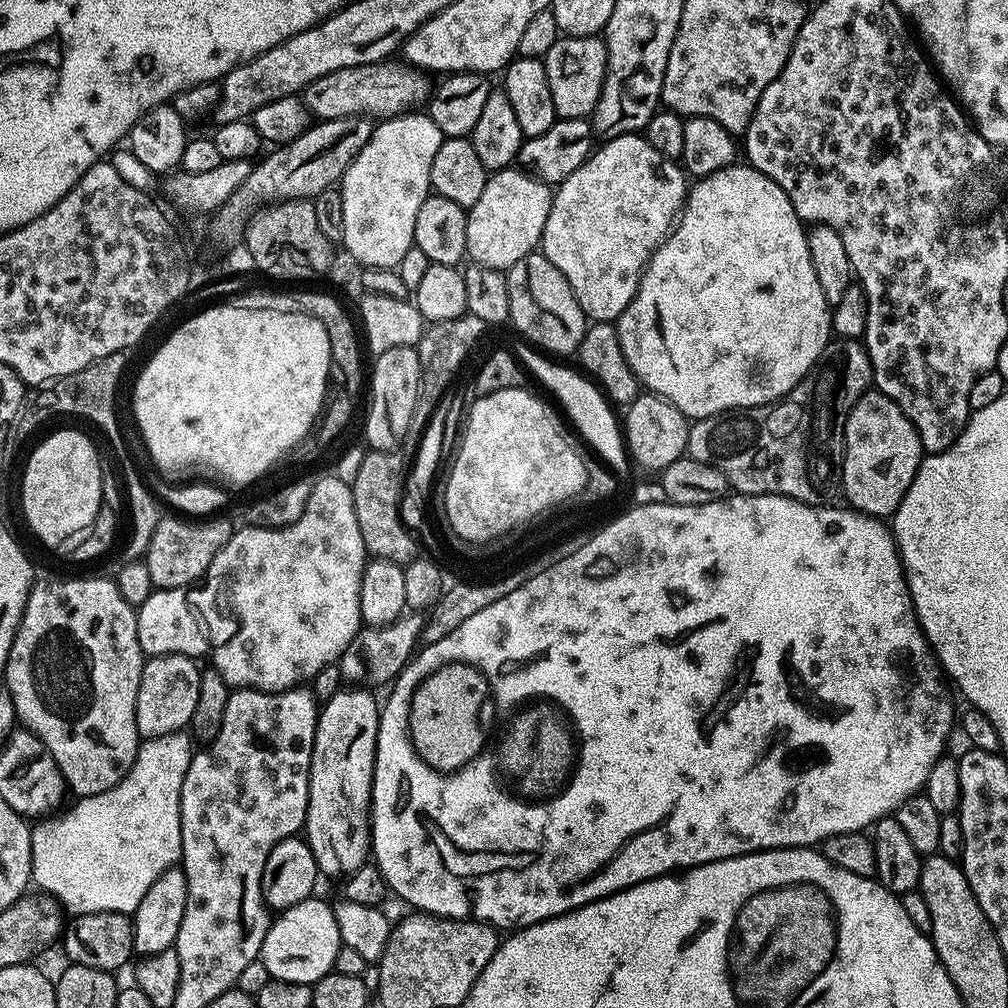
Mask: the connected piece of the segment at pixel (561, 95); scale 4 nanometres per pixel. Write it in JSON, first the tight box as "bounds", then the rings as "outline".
{"bounds":[542,35,608,120],"outline":[[[599,35],[564,36],[556,40],[554,46],[542,57],[546,78],[550,82],[550,98],[554,98],[554,110],[561,120],[585,119],[595,112],[600,95],[604,90],[604,79],[608,76],[608,46]]]}

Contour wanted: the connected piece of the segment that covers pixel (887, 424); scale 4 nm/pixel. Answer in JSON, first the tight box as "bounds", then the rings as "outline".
{"bounds":[843,390,925,517],"outline":[[[878,390],[863,392],[850,410],[844,427],[843,499],[848,499],[849,501],[845,501],[855,511],[863,512],[866,516],[891,517],[902,498],[908,494],[910,482],[914,482],[914,474],[918,474],[918,466],[925,455],[924,447],[920,444],[920,436],[903,410],[889,396]]]}

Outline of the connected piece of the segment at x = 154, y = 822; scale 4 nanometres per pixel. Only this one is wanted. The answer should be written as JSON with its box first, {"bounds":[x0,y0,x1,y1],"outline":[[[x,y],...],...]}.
{"bounds":[33,730,194,917],"outline":[[[181,730],[145,739],[127,776],[113,788],[77,799],[72,812],[56,825],[33,827],[35,887],[48,892],[44,894],[59,901],[73,917],[87,912],[135,913],[146,890],[181,859],[180,789],[194,755],[191,738]]]}

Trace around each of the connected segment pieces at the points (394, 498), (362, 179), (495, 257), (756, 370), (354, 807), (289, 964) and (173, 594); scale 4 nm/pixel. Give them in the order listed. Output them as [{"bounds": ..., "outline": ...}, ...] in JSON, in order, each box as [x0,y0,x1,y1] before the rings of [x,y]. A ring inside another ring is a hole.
[{"bounds":[352,450,417,566],"outline":[[[368,450],[358,466],[358,474],[352,486],[354,514],[358,518],[358,530],[362,530],[365,553],[373,557],[393,560],[401,566],[416,559],[417,537],[413,535],[400,516],[400,502],[406,481],[406,456],[400,450]]]},{"bounds":[339,114,446,268],"outline":[[[405,114],[381,119],[372,129],[366,146],[352,159],[352,165],[344,171],[339,185],[342,194],[342,222],[344,223],[345,248],[364,268],[396,268],[402,262],[406,250],[413,248],[414,218],[418,218],[418,206],[430,194],[430,166],[438,146],[446,138],[427,114]]]},{"bounds":[466,166,554,270],"outline":[[[509,166],[491,173],[482,198],[467,209],[466,256],[471,263],[507,270],[541,247],[554,192],[544,180],[519,170],[524,171]]]},{"bounds":[614,162,833,421],"outline":[[[737,162],[730,168],[723,168],[722,171],[716,172],[714,175],[706,176],[695,181],[696,184],[691,185],[690,191],[686,196],[686,203],[678,217],[678,223],[673,227],[669,237],[652,253],[652,258],[648,262],[648,267],[644,269],[643,276],[640,277],[640,285],[636,291],[636,297],[630,302],[630,306],[614,321],[616,325],[616,333],[622,342],[623,353],[627,356],[627,361],[631,364],[637,378],[640,379],[641,385],[649,393],[658,395],[663,400],[668,400],[673,406],[683,414],[683,416],[691,418],[693,421],[701,420],[707,416],[719,416],[721,412],[730,412],[733,410],[747,410],[749,408],[758,408],[761,406],[771,405],[773,402],[779,402],[787,396],[790,390],[794,390],[794,386],[798,386],[798,382],[804,375],[814,367],[820,360],[820,355],[824,353],[830,341],[833,339],[832,331],[832,308],[826,302],[826,294],[822,294],[822,286],[818,283],[818,274],[814,274],[814,262],[810,262],[810,250],[808,249],[808,232],[805,225],[798,218],[798,214],[794,210],[794,206],[790,202],[790,198],[786,198],[786,190],[782,190],[782,186],[778,186],[778,182],[774,182],[770,178],[766,178],[766,174],[762,174],[758,169],[749,166],[744,162]]]},{"bounds":[304,687,380,876],"outline":[[[363,687],[341,688],[331,699],[323,703],[316,719],[304,834],[315,856],[317,869],[323,875],[324,873],[330,876],[352,875],[367,861],[370,854],[368,815],[372,796],[373,766],[376,762],[376,745],[379,743],[380,704],[368,691],[360,688]]]},{"bounds":[258,898,342,984],"outline":[[[309,898],[283,909],[280,916],[268,925],[258,959],[264,963],[274,980],[317,984],[336,967],[338,950],[342,946],[333,905],[324,900]]]},{"bounds":[136,588,208,658],"outline":[[[156,588],[146,598],[146,602],[138,605],[136,625],[138,626],[138,642],[145,657],[165,656],[166,654],[182,654],[193,658],[207,657],[208,636],[205,625],[198,615],[197,609],[192,608],[188,601],[189,593],[182,588]]]}]

